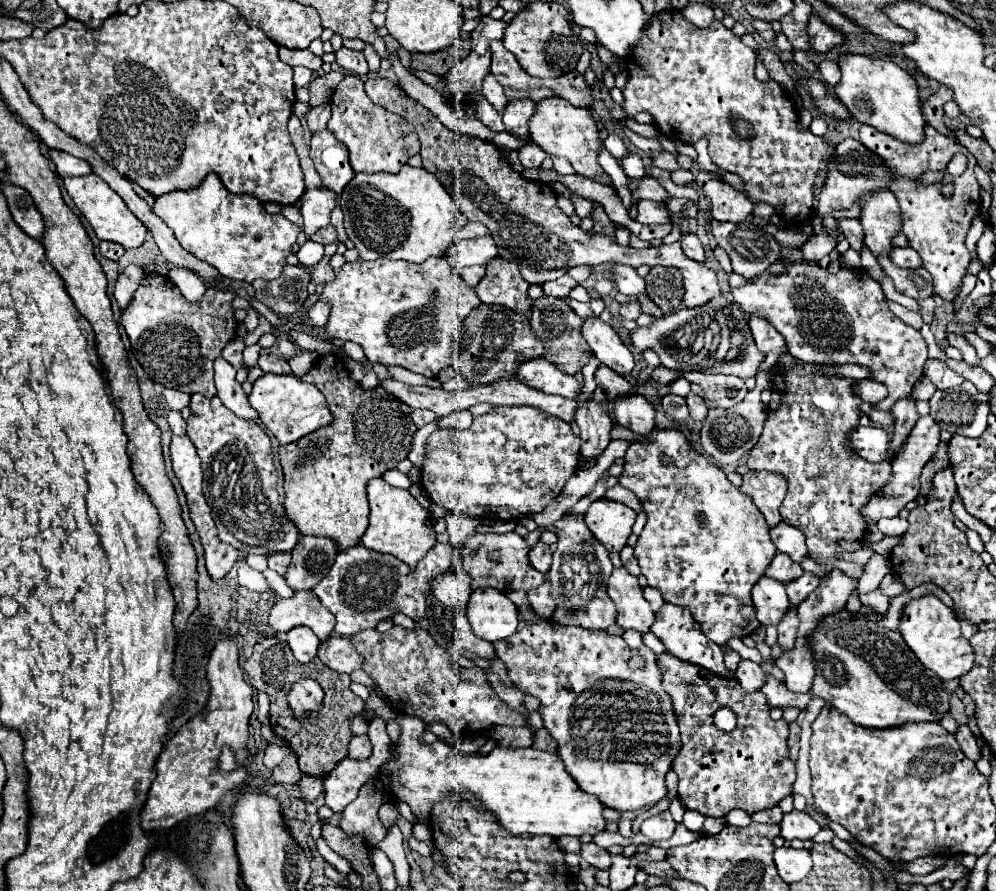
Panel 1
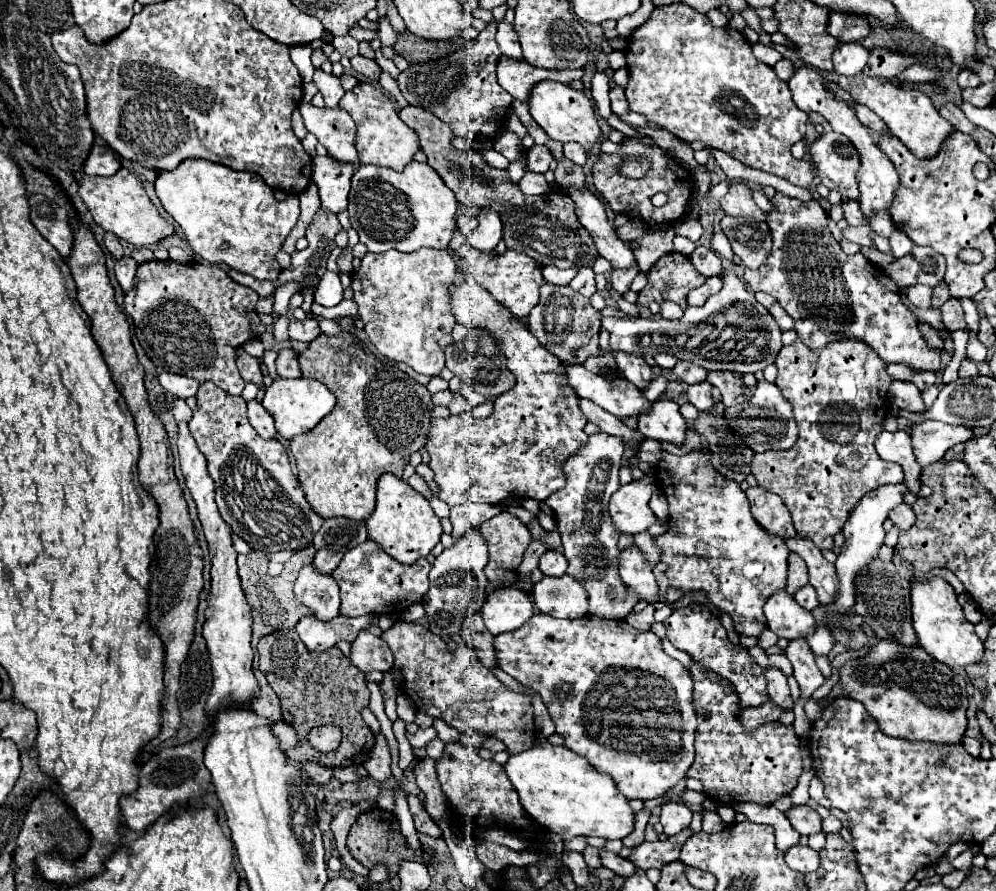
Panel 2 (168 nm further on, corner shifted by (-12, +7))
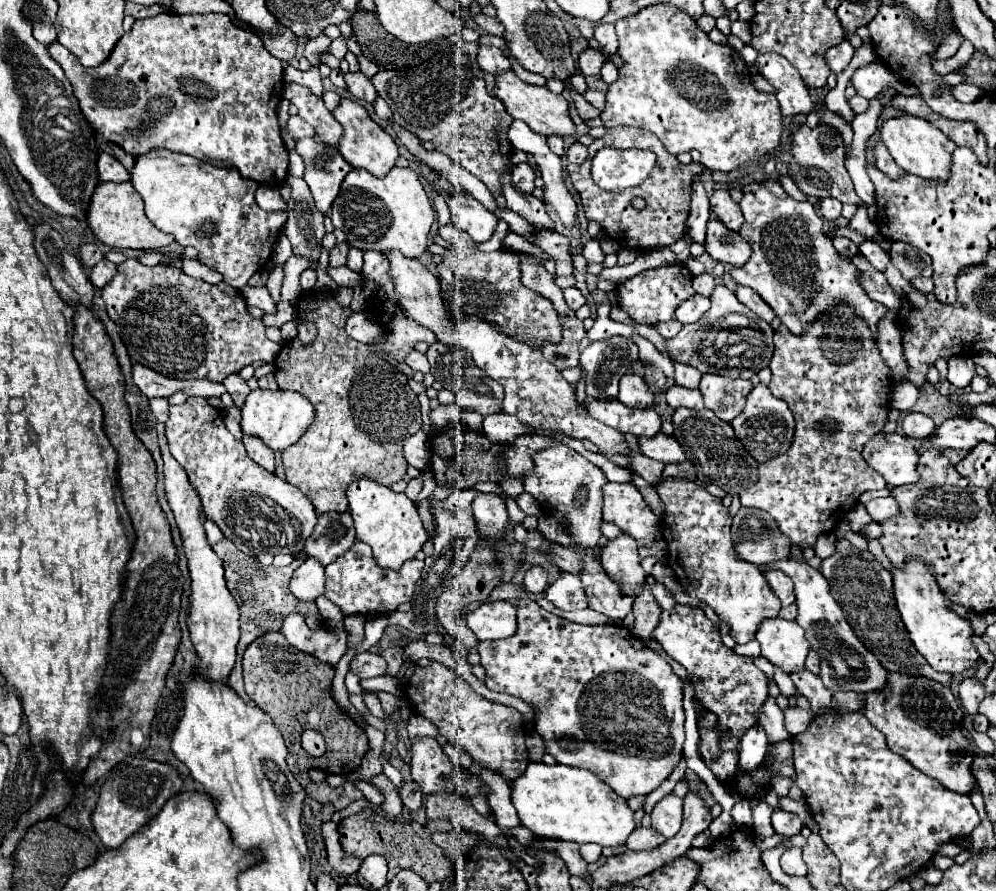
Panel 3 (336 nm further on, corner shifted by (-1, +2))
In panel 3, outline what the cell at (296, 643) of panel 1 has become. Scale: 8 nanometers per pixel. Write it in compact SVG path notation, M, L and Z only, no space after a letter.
M295 612L283 620L281 632L291 646L317 656L321 662L329 666L337 666L337 662L347 650L347 634L344 630L311 630L305 624L305 618Z

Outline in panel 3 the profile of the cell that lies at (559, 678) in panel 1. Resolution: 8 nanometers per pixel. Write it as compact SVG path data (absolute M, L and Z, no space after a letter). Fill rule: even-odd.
M533 598L517 602L519 628L511 638L495 642L479 642L479 662L485 668L485 686L493 692L507 692L521 698L535 710L535 730L545 740L545 752L559 764L587 768L613 788L621 798L649 794L679 764L685 742L685 710L683 682L673 674L671 666L625 626L597 624L583 626L549 614ZM609 742L669 742L661 752L617 754L609 752Z

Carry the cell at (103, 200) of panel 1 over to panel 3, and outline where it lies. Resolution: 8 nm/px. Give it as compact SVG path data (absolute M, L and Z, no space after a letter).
M101 182L91 198L89 204L89 214L87 222L93 230L93 234L107 246L127 250L127 248L137 248L137 250L159 250L165 248L173 242L171 234L161 232L147 216L143 210L143 200L131 186L131 182L115 184L115 182Z

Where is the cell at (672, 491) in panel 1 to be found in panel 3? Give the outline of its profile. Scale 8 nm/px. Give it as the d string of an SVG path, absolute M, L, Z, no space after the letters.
M667 478L655 490L665 504L661 532L667 542L667 562L679 576L681 586L689 596L711 606L731 626L731 636L737 644L753 640L763 620L779 616L781 602L771 592L759 568L735 556L729 508L723 506L721 498L687 480Z

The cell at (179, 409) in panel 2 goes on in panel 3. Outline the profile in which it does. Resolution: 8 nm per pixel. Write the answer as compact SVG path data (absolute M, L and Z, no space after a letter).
M151 398L149 408L151 408L153 416L157 418L157 422L167 422L167 418L169 418L169 402L167 402L167 398Z

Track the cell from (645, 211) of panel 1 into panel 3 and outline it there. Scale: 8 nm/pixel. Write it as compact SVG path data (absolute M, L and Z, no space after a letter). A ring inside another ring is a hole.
M617 126L611 128L605 136L597 138L589 146L589 158L577 166L577 164L567 164L567 174L575 186L575 190L581 196L581 204L585 208L587 220L595 220L601 224L603 232L619 242L623 248L631 250L643 250L643 248L655 248L655 246L671 246L677 240L681 240L687 232L687 218L689 218L689 204L691 204L691 184L695 176L703 174L703 164L701 162L691 162L691 164L679 164L673 154L669 154L663 144L649 132L633 126ZM599 148L649 148L657 154L657 162L647 176L637 188L627 188L627 190L603 190L599 188L593 178L591 178L591 156ZM633 198L643 198L645 208L635 210L631 200Z

